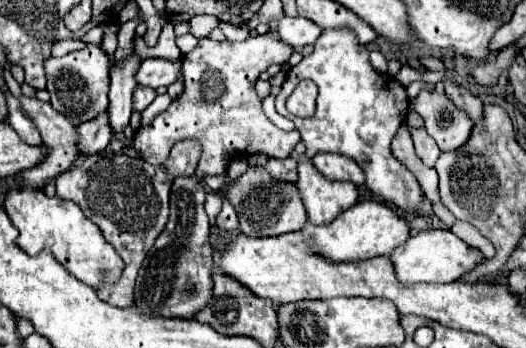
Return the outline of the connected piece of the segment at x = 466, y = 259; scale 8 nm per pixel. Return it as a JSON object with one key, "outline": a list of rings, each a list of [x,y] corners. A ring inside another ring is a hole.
{"outline":[[[427,229],[427,231],[419,231],[417,235],[409,237],[409,241],[393,249],[389,259],[393,263],[397,281],[401,281],[403,285],[407,283],[451,283],[463,273],[471,271],[475,263],[479,263],[481,253],[477,253],[477,249],[469,247],[465,241],[455,237],[449,229]]]}

